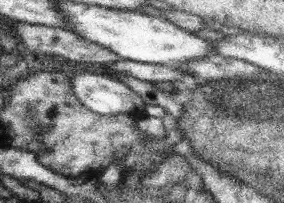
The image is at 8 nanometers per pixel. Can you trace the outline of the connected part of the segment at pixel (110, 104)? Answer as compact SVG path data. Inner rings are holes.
M78 69L70 77L79 102L97 114L132 113L146 106L141 96L112 75Z

